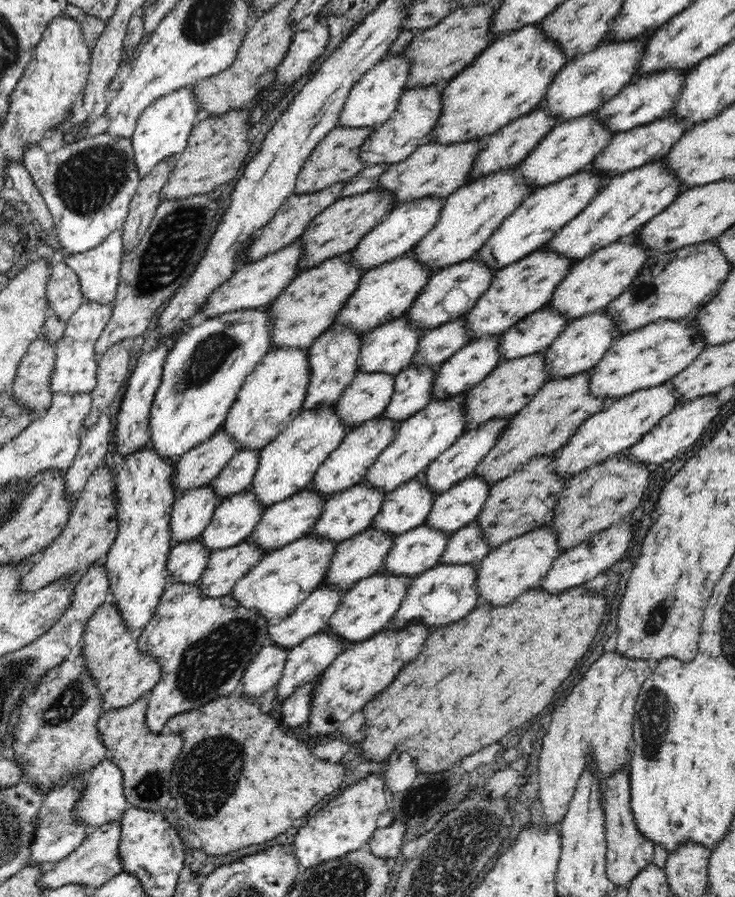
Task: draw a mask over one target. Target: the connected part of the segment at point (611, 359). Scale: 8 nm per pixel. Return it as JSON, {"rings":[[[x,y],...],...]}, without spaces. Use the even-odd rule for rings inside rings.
{"rings":[[[696,314],[684,319],[651,322],[622,334],[608,348],[602,361],[593,369],[591,392],[594,395],[604,395],[612,401],[644,388],[670,382],[674,376],[688,368],[706,348],[706,339],[704,335],[700,335],[700,329],[696,325]]]}

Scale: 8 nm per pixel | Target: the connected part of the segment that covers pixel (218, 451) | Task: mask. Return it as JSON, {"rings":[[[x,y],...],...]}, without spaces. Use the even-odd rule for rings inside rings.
{"rings":[[[221,428],[214,436],[185,452],[175,460],[174,487],[177,495],[212,482],[240,450],[238,439]]]}

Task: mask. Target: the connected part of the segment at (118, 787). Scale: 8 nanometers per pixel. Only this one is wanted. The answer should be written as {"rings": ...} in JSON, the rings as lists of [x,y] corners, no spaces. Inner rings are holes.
{"rings":[[[109,755],[95,764],[88,772],[86,780],[86,790],[82,800],[76,806],[76,817],[84,825],[88,825],[91,830],[96,829],[101,824],[120,819],[126,810],[126,797],[124,796],[124,773],[116,765],[116,761]]]}

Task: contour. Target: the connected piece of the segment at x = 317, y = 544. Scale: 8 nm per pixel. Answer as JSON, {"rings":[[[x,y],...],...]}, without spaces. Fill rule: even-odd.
{"rings":[[[308,533],[266,554],[242,580],[236,582],[231,594],[244,606],[254,607],[269,619],[288,617],[323,583],[330,562],[336,554],[337,544],[330,538]]]}

